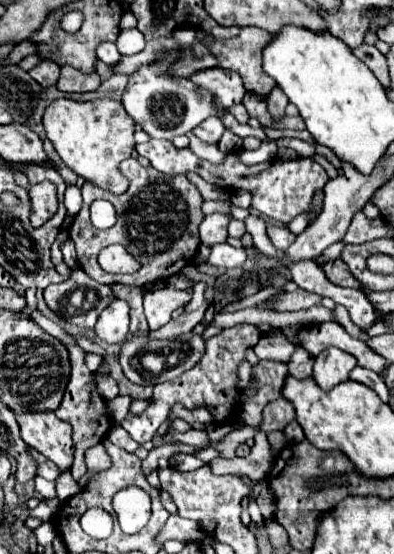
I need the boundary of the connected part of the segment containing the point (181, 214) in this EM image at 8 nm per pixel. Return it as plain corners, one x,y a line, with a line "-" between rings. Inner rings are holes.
135,158
123,160
119,164
119,170
129,180
129,188
123,194
113,194
109,190
97,188
93,182
83,184
83,208
69,228
69,238
77,246
77,262
87,276
103,284
121,282
129,286
145,286
161,278
167,280
175,272
181,272
185,264
189,264
189,260
195,256
201,244
197,232
203,220
201,214
203,198
199,190
187,180
185,174
167,176
157,172
155,168
143,168
141,164
137,164
-
97,198
109,200
117,210
117,222
107,230
97,230
89,220
89,204
-
111,244
125,246
135,256
135,260
141,262
141,268
135,274
125,276
107,274
97,264
97,254

